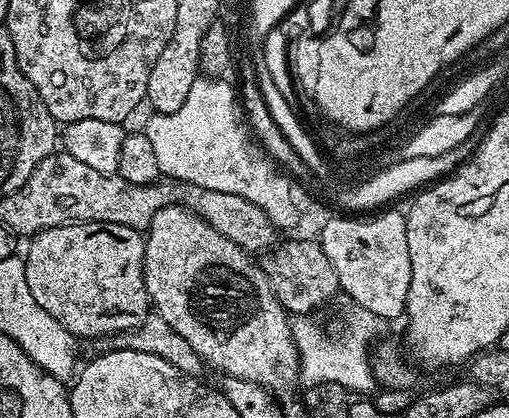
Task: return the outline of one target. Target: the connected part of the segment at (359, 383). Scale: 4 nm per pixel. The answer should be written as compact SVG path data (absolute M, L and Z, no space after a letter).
M351 308L351 311L343 318L343 326L347 330L322 330L314 322L315 320L311 316L291 318L293 340L299 353L298 381L303 382L304 387L316 386L322 382L332 382L333 384L341 384L356 395L370 395L367 393L373 388L376 389L377 386L375 373L371 370L373 343L380 337L378 334L386 326L389 326L388 319L373 316L373 312L368 310Z

